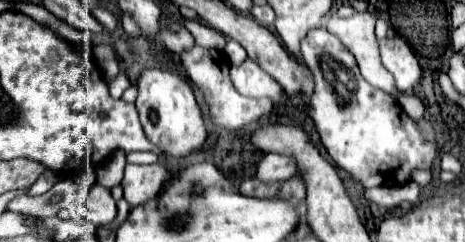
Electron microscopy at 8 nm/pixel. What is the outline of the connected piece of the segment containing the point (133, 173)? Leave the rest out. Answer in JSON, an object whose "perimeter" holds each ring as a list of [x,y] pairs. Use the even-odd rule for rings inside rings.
{"perimeter":[[[162,162],[146,164],[146,166],[128,164],[124,178],[122,178],[124,198],[132,206],[144,204],[144,202],[152,200],[154,196],[158,196],[158,192],[166,186],[166,182],[170,178],[172,178],[172,174]]]}

